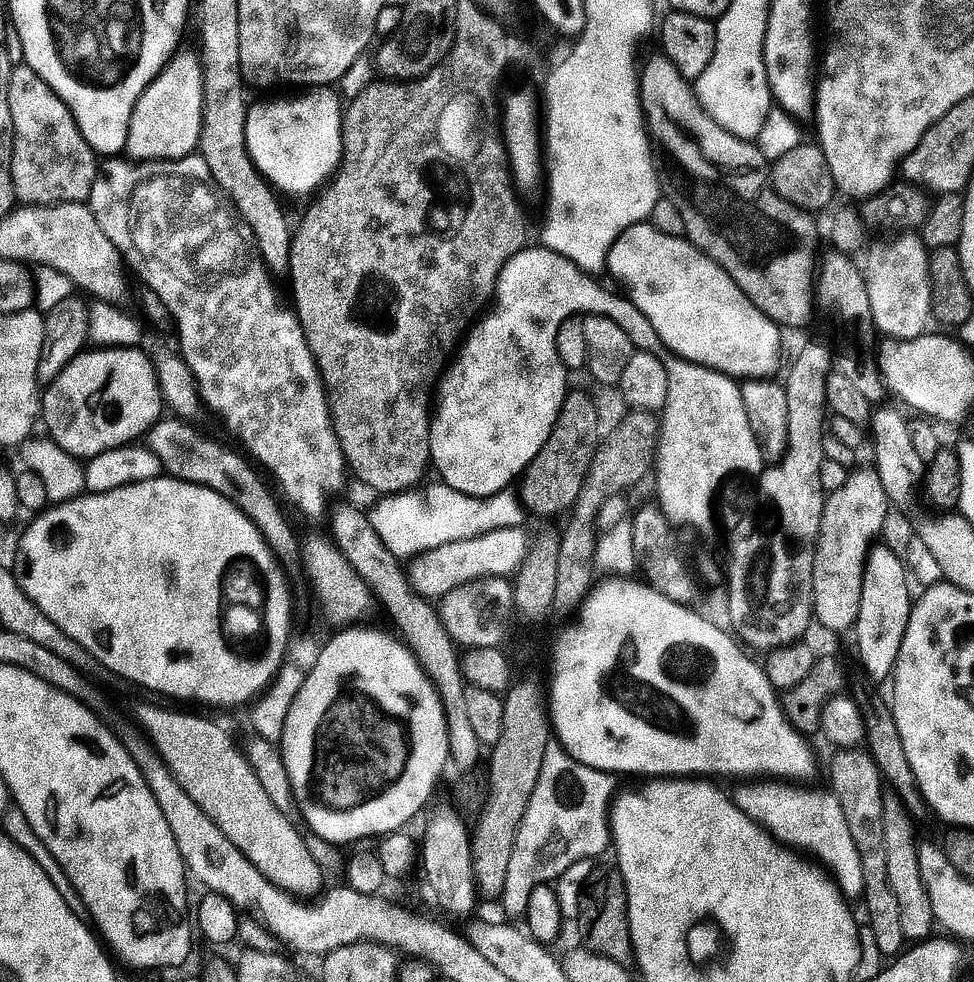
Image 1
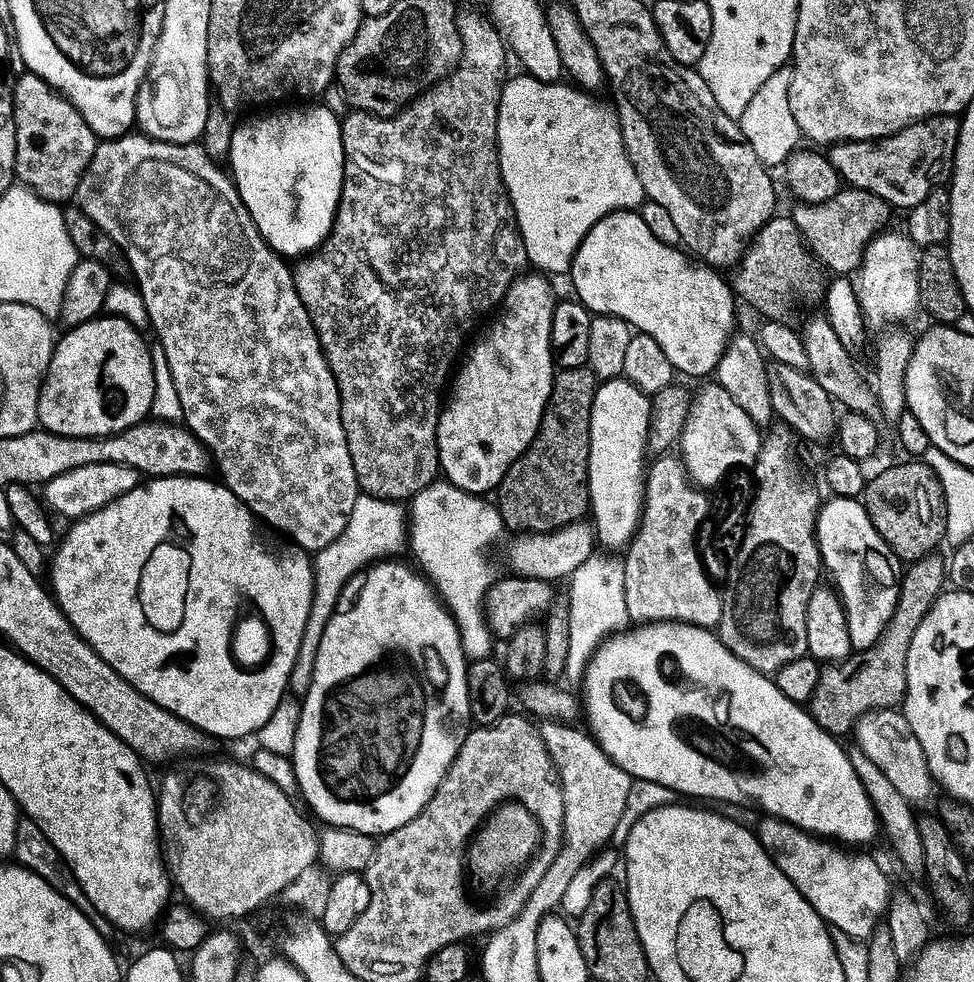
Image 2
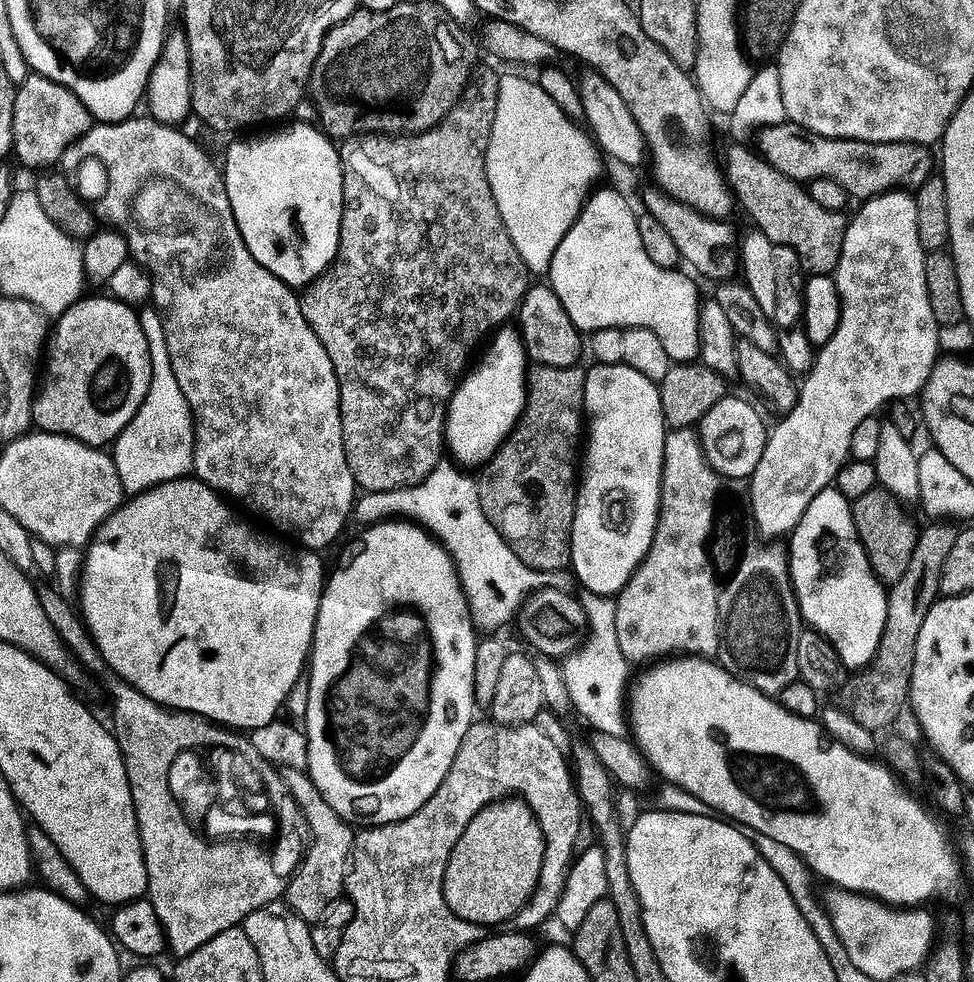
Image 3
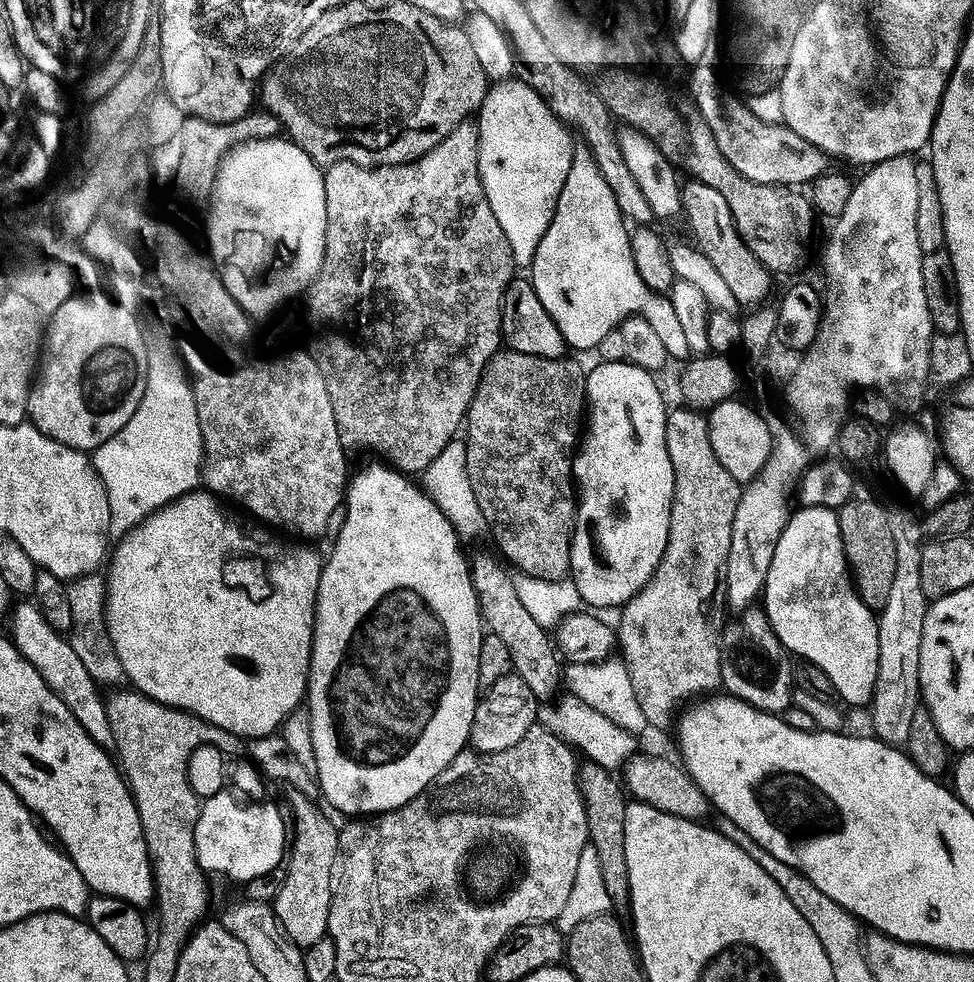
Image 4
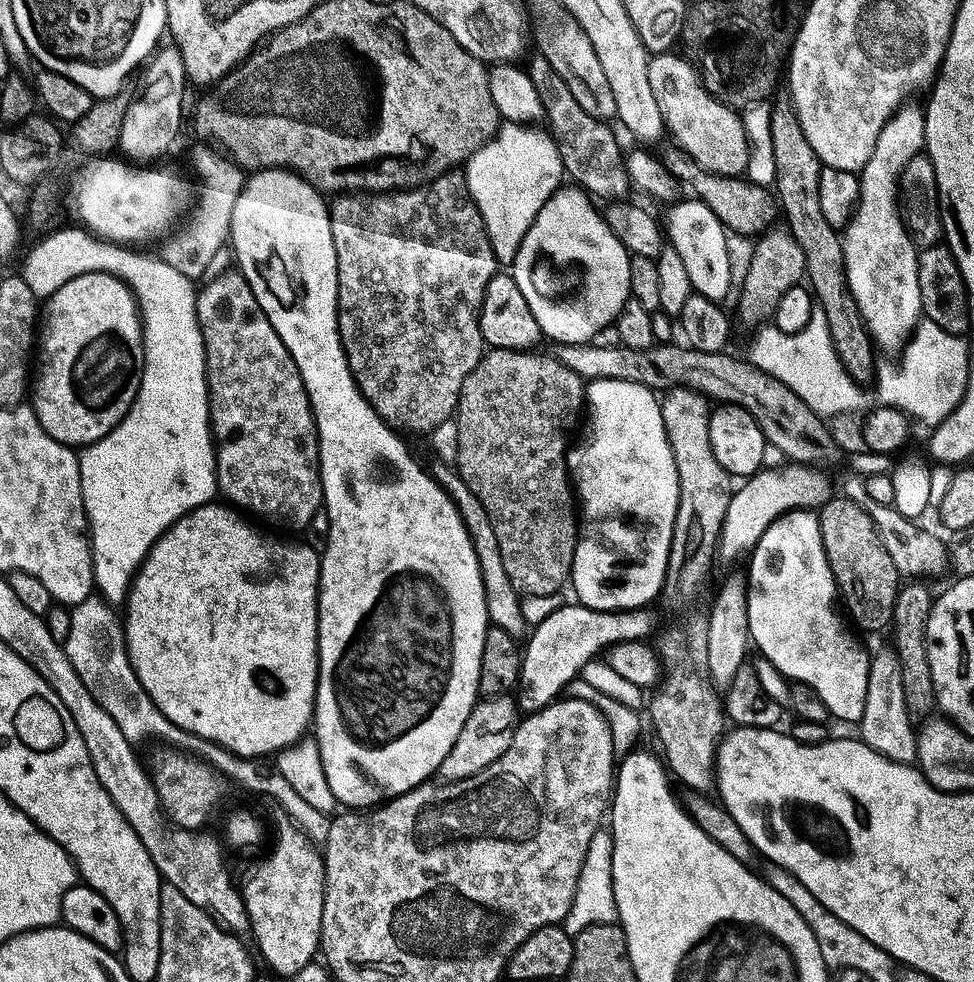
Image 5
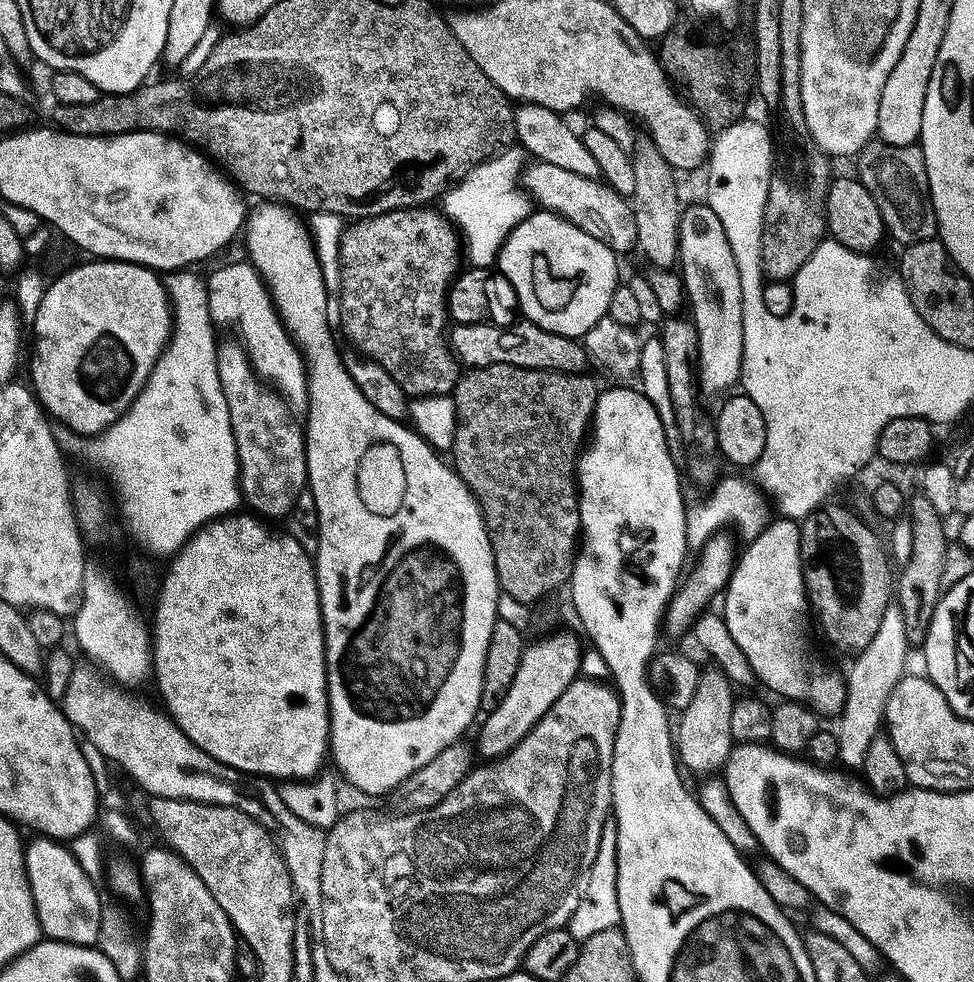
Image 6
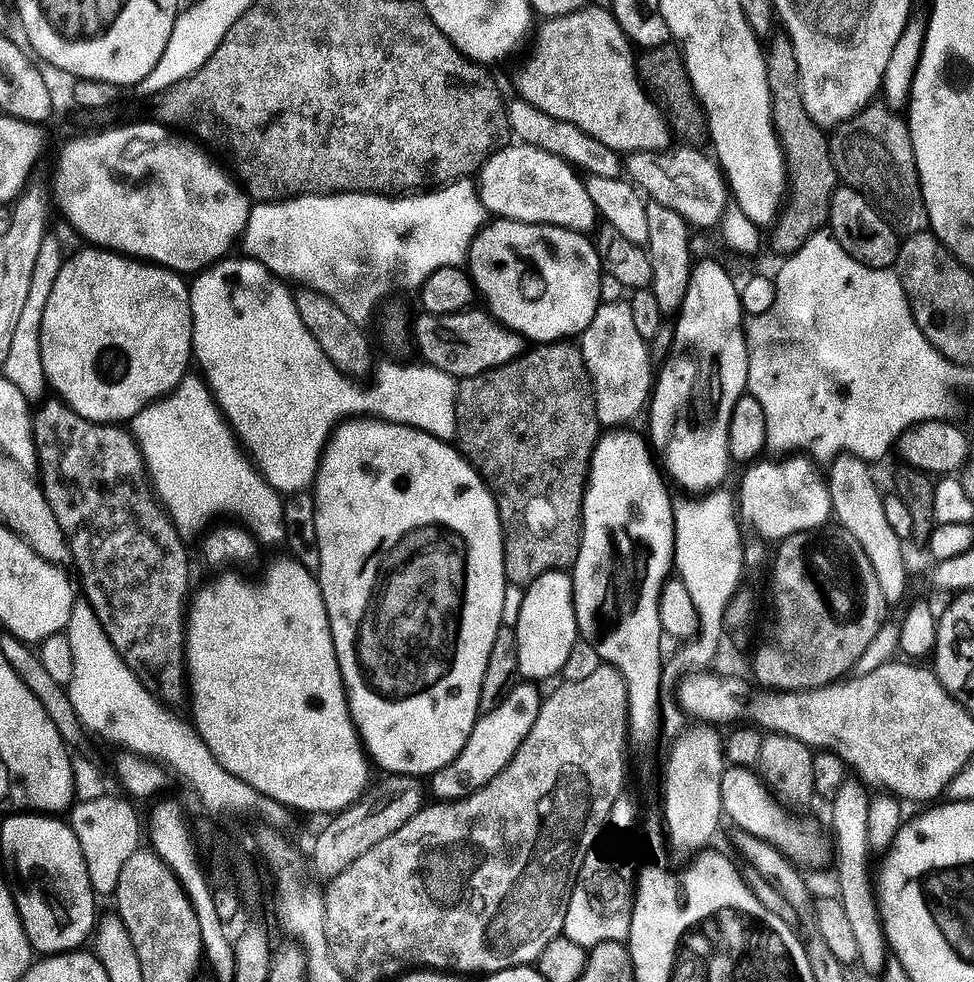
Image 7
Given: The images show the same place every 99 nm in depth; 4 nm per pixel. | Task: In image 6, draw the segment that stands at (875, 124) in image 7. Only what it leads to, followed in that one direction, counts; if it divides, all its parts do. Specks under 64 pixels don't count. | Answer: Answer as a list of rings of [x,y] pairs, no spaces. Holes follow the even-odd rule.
[[[873,142],[865,146],[863,160],[858,179],[866,186],[866,190],[870,190],[874,202],[878,202],[887,235],[891,239],[893,236],[900,246],[937,239],[940,223],[936,220],[936,211],[932,205],[923,147],[915,143],[905,148],[891,148],[889,144]]]

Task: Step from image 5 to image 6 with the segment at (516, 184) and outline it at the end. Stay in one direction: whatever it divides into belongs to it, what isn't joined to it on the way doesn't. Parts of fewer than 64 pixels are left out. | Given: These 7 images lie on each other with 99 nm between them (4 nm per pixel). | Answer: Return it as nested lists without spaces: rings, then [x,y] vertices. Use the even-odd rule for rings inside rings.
[[[505,150],[498,158],[478,166],[442,200],[444,215],[458,229],[466,245],[467,259],[469,256],[480,270],[491,269],[497,263],[500,249],[508,241],[512,231],[534,211],[533,201],[520,188],[521,193],[516,189],[516,183],[519,185],[522,180],[525,157],[519,151],[511,151]]]

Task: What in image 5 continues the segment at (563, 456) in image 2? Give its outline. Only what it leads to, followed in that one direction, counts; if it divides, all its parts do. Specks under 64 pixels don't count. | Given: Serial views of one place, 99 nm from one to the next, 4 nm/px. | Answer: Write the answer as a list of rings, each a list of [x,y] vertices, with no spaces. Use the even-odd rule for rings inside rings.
[[[494,348],[485,351],[482,362],[466,378],[466,386],[462,386],[460,404],[456,408],[454,417],[458,426],[458,458],[454,465],[455,471],[460,471],[460,480],[466,492],[478,498],[482,506],[486,506],[486,514],[490,514],[490,522],[494,522],[494,534],[498,534],[498,547],[502,549],[502,563],[506,565],[506,574],[510,576],[510,582],[514,584],[514,590],[521,597],[546,598],[547,596],[560,596],[563,588],[569,587],[572,578],[572,567],[576,557],[576,545],[578,543],[578,500],[574,495],[574,481],[568,471],[568,453],[573,443],[572,435],[576,427],[581,427],[582,417],[586,412],[586,381],[574,370],[562,366],[562,362],[555,355],[539,356],[539,351],[511,352]]]

